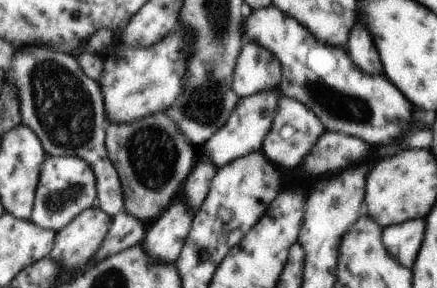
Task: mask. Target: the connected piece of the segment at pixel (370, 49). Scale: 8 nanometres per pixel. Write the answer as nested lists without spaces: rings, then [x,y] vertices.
[[[357,22],[355,30],[349,36],[349,44],[347,44],[349,56],[353,60],[353,64],[357,68],[361,68],[361,72],[365,74],[383,74],[383,66],[377,54],[377,48],[369,36],[369,32]]]

